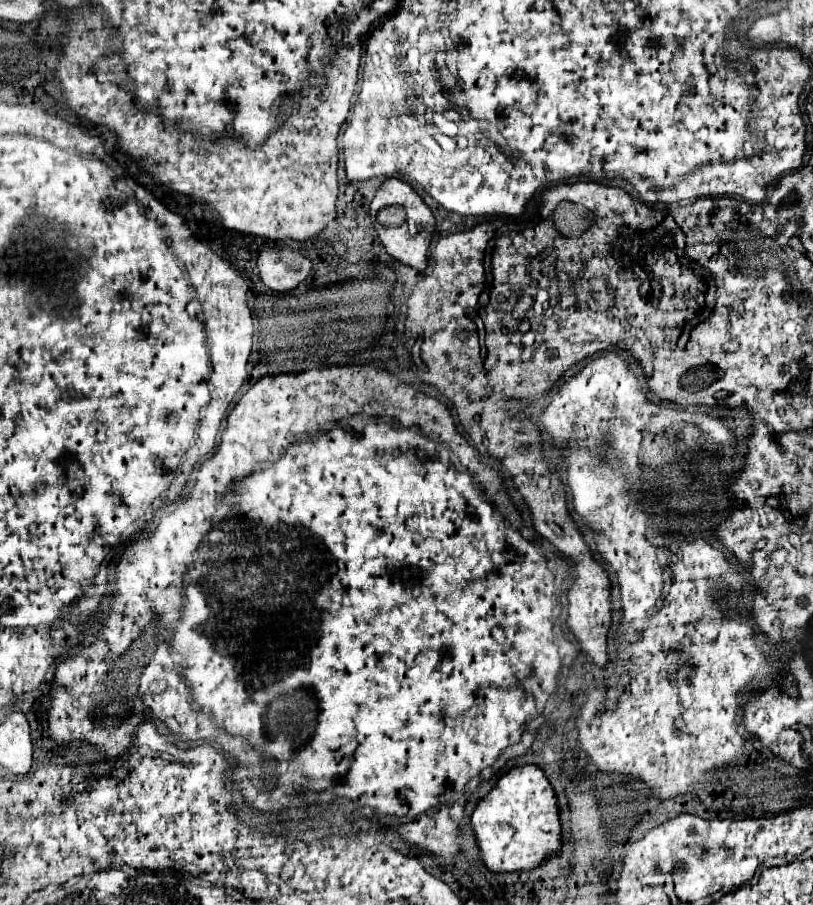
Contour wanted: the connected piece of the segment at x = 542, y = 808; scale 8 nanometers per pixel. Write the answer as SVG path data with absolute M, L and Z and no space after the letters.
M540 767L510 769L472 813L482 859L490 871L532 871L562 849L560 811L554 789Z

